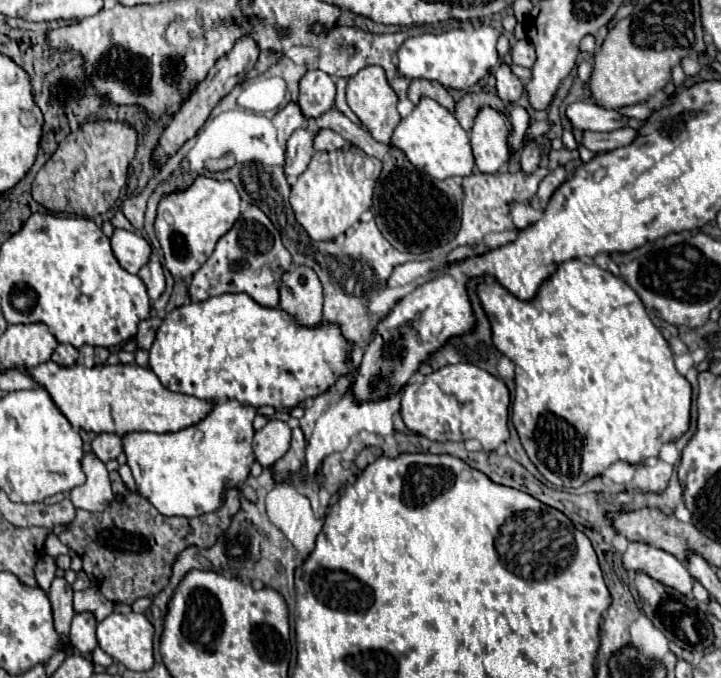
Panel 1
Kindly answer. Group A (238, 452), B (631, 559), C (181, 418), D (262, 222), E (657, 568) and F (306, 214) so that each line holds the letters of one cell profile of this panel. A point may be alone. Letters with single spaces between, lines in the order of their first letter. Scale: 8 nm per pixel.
A
B E
C
D
F

